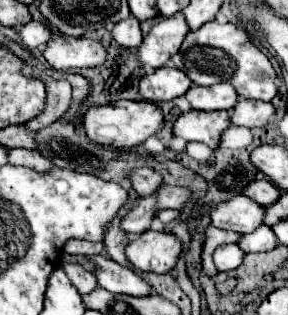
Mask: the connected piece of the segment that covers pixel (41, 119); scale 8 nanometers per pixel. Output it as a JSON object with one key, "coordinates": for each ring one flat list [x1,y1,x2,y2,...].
{"coordinates":[[25,66,25,74,31,78,43,80,43,84,47,86,47,102,45,102,43,112,39,116,31,118,29,122,25,122,25,128,29,132,37,132,39,128,49,126,59,116,65,114,65,110,69,108,69,102,71,102,71,84,67,80,53,80,53,78,45,76,39,68,33,68,33,66]]}

